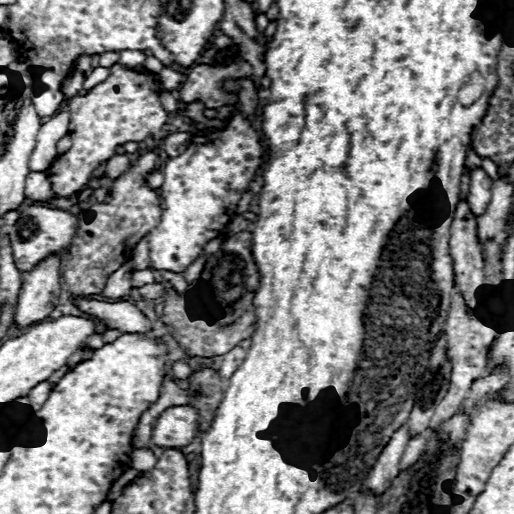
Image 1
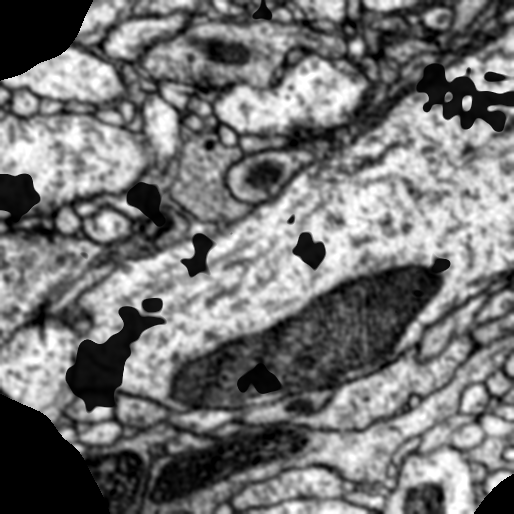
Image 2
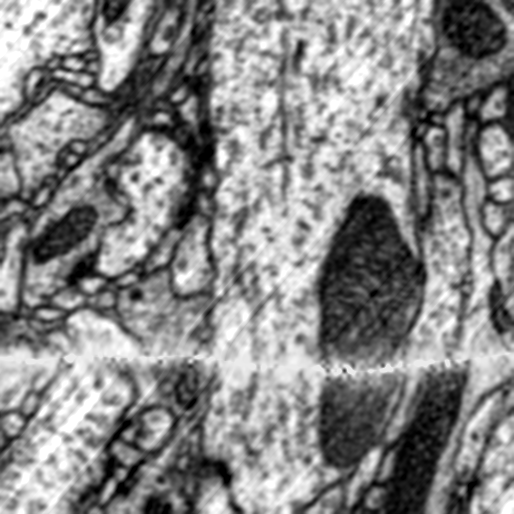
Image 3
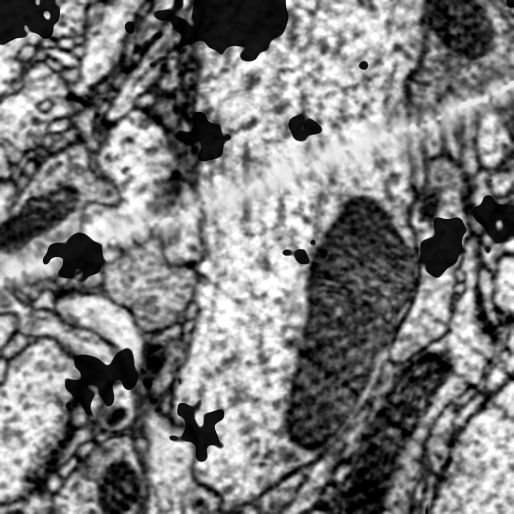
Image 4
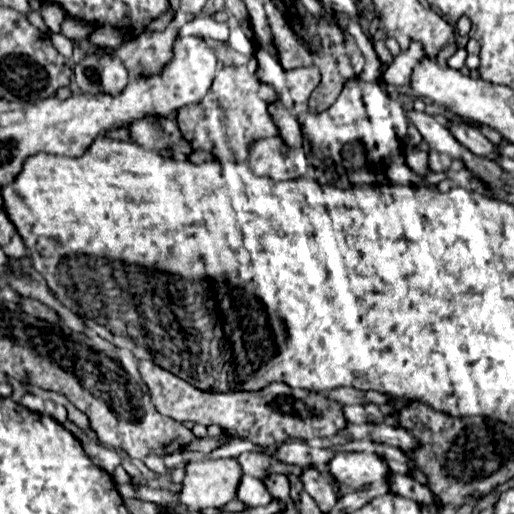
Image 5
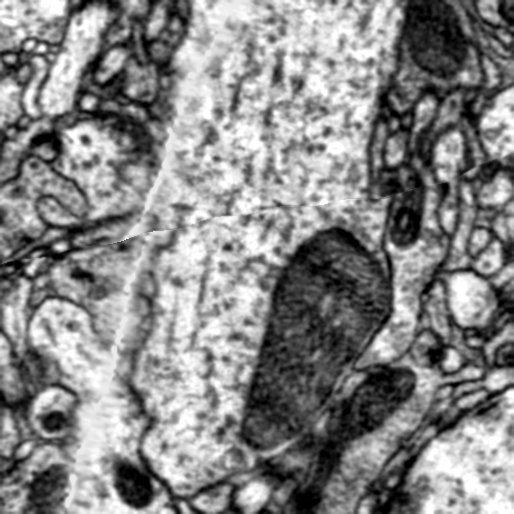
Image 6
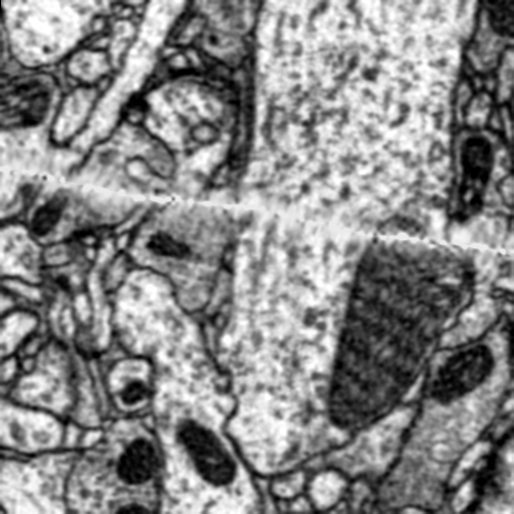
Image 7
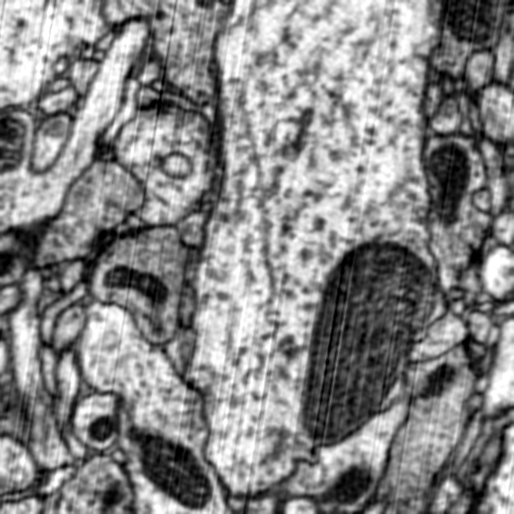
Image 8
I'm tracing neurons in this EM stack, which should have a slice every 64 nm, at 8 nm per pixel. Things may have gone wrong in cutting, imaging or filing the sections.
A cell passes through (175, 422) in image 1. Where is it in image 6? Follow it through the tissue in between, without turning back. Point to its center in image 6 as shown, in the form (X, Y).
(48, 411)

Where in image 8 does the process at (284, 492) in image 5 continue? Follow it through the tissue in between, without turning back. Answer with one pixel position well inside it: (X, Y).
(505, 226)

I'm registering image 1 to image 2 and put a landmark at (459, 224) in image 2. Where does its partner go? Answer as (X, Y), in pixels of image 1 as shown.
(394, 160)

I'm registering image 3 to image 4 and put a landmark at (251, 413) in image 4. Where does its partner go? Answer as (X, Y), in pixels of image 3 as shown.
(284, 429)

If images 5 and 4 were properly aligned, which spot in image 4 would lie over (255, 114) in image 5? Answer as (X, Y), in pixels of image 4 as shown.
(142, 251)

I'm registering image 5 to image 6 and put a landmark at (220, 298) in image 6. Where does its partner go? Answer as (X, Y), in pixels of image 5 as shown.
(206, 225)

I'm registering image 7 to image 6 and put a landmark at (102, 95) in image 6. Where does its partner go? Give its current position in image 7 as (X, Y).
(189, 54)

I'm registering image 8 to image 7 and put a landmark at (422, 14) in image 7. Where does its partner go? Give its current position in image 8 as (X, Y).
(386, 33)

